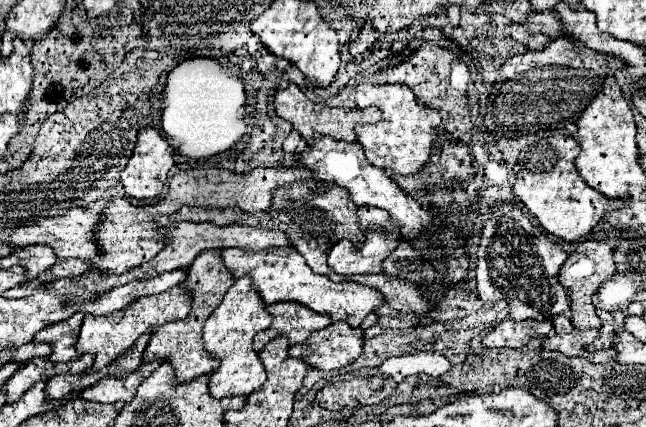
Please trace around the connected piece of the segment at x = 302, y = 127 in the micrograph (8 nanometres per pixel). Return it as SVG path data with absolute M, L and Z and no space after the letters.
M290 82L286 88L282 88L280 92L274 94L274 110L280 118L292 122L292 126L302 134L302 138L306 142L310 142L314 136L330 136L330 138L336 138L336 140L346 140L346 142L354 142L356 140L356 132L354 132L354 126L356 124L372 124L372 122L378 122L382 112L378 108L366 108L366 110L358 110L358 108L330 108L330 106L324 106L324 104L314 104L310 102L304 92L294 84Z

